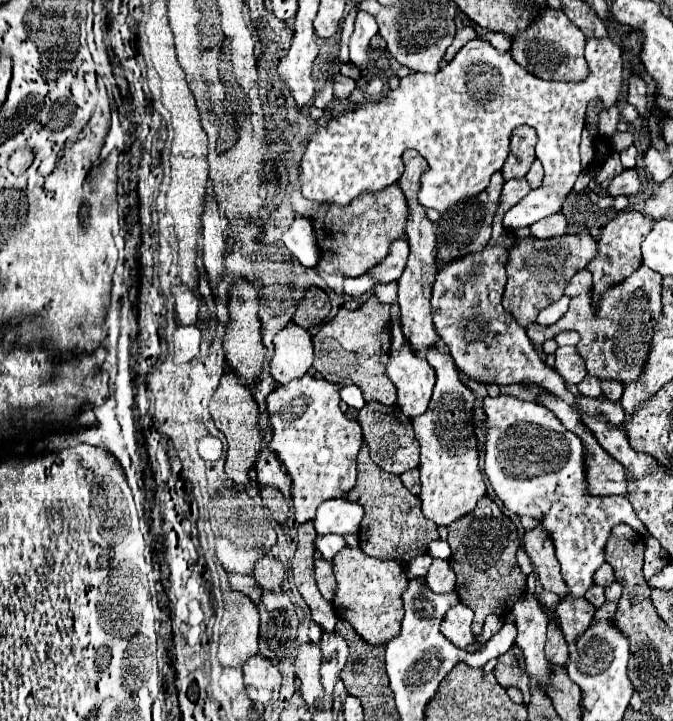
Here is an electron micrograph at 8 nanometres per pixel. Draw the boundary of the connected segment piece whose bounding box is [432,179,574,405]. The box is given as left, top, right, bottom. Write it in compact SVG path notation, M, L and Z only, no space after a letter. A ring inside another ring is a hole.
M512 179L504 183L502 195L500 195L500 203L494 215L494 231L492 231L492 239L488 241L486 249L482 253L476 255L466 255L464 259L456 259L456 263L450 263L448 267L444 267L444 271L440 271L436 275L434 287L432 287L432 319L434 319L434 329L440 335L440 339L446 343L446 347L450 349L450 355L454 357L454 363L460 371L464 371L470 379L478 381L478 383L496 383L496 385L510 385L510 383L534 383L538 387L544 387L546 391L554 393L556 397L560 397L562 401L568 401L570 405L574 405L574 395L566 389L566 383L560 379L560 375L556 373L556 369L548 367L540 355L536 353L536 349L532 347L532 341L526 335L526 329L520 327L516 323L516 319L504 311L502 307L502 291L506 285L506 259L508 259L508 251L510 251L510 243L516 241L516 235L508 229L502 227L502 217L508 209L512 209L522 197L526 197L530 193L528 181L526 179Z

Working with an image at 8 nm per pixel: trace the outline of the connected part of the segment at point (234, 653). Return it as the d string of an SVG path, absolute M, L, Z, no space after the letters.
M230 591L224 597L218 661L224 667L242 667L248 655L258 653L258 611L250 597Z

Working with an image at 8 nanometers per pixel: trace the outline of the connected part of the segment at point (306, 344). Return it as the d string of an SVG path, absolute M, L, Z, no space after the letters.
M288 323L274 335L274 355L268 365L268 373L280 385L302 377L312 367L312 337L306 329Z

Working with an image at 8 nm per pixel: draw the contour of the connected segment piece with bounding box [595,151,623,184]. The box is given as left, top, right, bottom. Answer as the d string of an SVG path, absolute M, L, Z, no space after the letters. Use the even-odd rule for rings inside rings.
M612 152L603 164L600 172L595 177L596 184L601 184L607 179L612 179L623 171L619 153Z

